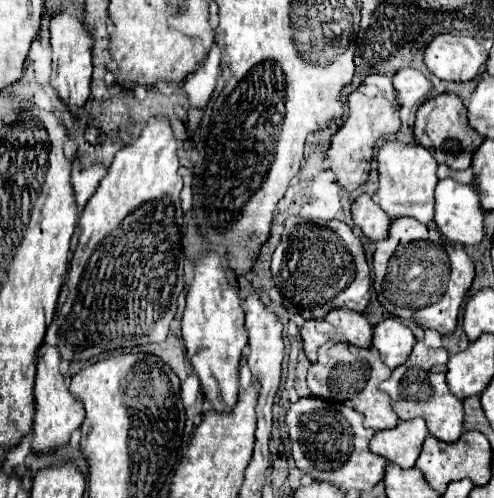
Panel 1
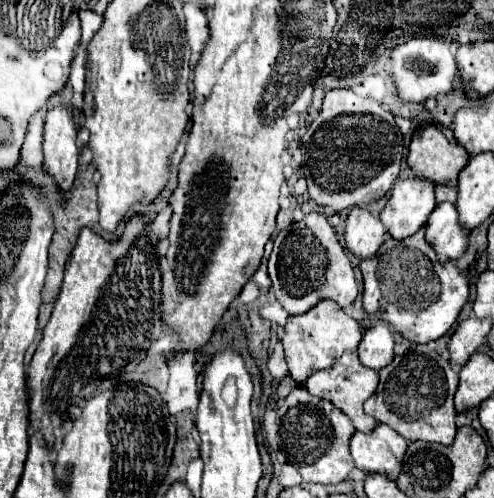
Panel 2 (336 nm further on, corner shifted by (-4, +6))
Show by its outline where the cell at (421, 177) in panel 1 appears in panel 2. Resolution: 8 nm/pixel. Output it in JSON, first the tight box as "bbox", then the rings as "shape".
{"bbox":[380,176,434,238],"shape":[[[414,176],[394,184],[380,220],[394,238],[408,238],[428,222],[434,208],[434,182]]]}

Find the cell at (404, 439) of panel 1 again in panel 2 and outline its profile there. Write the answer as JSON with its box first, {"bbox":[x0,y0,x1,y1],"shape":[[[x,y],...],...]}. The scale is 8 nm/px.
{"bbox":[350,424,408,480],"shape":[[[378,424],[368,434],[356,432],[350,440],[354,464],[368,474],[380,472],[390,480],[396,480],[400,474],[400,464],[406,448],[408,440],[384,424]]]}

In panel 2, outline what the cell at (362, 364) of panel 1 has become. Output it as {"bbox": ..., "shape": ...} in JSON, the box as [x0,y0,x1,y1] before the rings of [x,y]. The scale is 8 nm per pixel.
{"bbox":[306,354,378,432],"shape":[[[356,354],[340,356],[340,360],[336,360],[330,368],[314,372],[306,380],[306,388],[310,394],[326,398],[332,404],[336,404],[336,408],[340,408],[342,412],[346,412],[352,418],[356,430],[360,430],[360,432],[372,432],[372,428],[376,428],[376,424],[378,424],[372,416],[368,416],[364,412],[364,402],[376,392],[376,386],[378,386],[378,372],[362,366]]]}

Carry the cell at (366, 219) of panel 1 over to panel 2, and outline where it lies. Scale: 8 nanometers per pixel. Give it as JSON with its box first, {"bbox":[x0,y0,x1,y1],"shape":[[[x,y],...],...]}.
{"bbox":[344,208,386,258],"shape":[[[352,208],[346,218],[344,240],[348,252],[358,258],[370,258],[378,252],[380,244],[386,240],[386,228],[378,216],[364,208]]]}

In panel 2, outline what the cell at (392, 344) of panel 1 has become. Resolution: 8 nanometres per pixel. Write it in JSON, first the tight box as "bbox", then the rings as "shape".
{"bbox":[358,322,394,370],"shape":[[[378,322],[376,326],[368,328],[358,346],[358,356],[366,368],[372,368],[372,370],[386,368],[394,360],[392,330],[384,322]]]}

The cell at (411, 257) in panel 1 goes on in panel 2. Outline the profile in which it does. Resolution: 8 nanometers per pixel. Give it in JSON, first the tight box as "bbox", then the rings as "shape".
{"bbox":[360,228,470,344],"shape":[[[420,228],[414,236],[404,240],[388,236],[376,256],[360,264],[364,276],[364,310],[390,322],[396,332],[418,344],[442,338],[470,296],[468,278],[454,262],[440,262],[436,258],[436,250],[428,244],[424,232],[426,228]]]}

